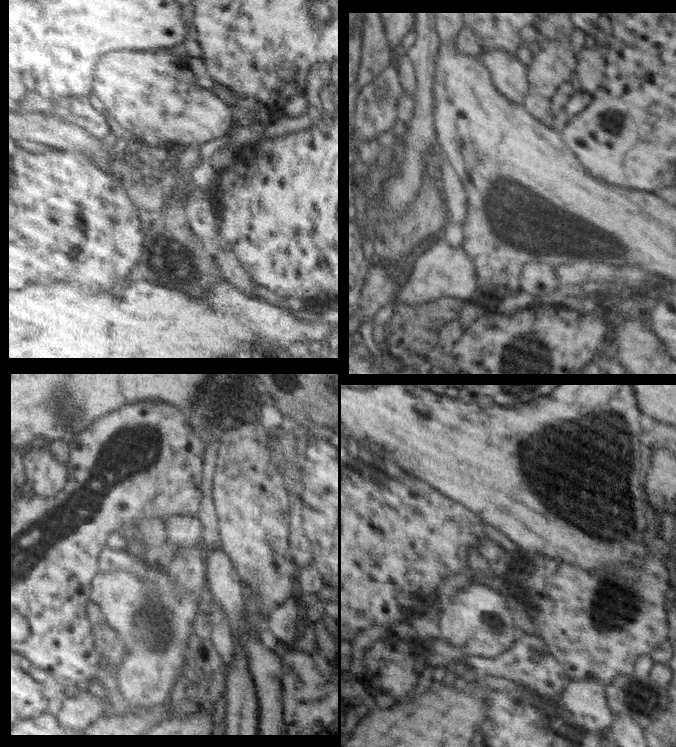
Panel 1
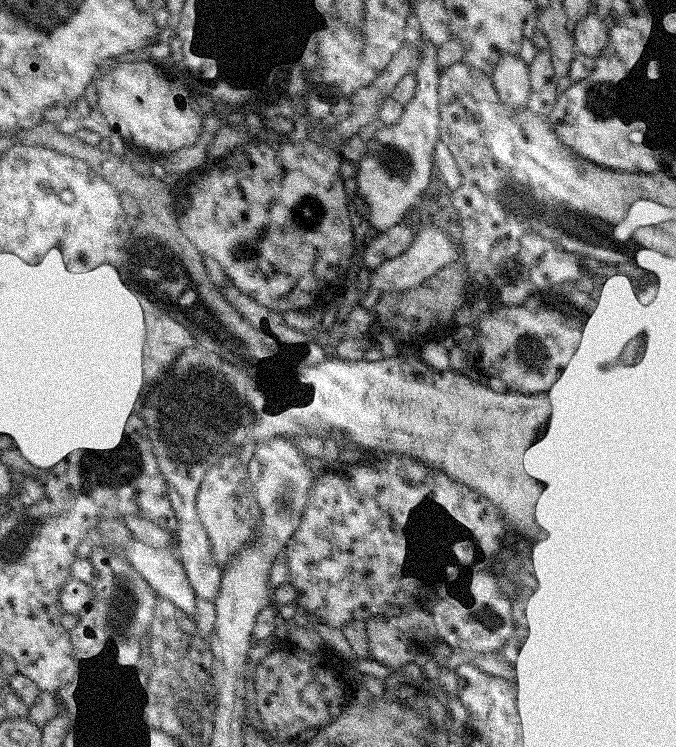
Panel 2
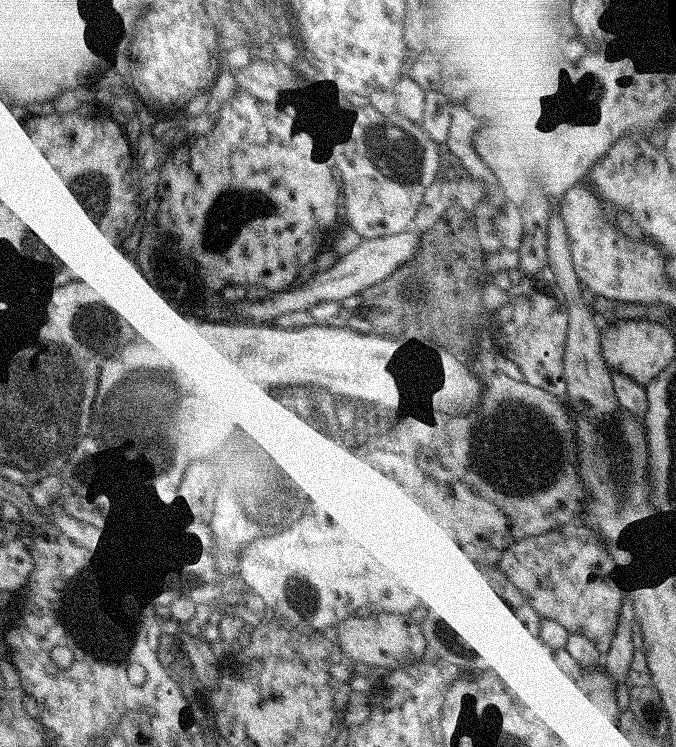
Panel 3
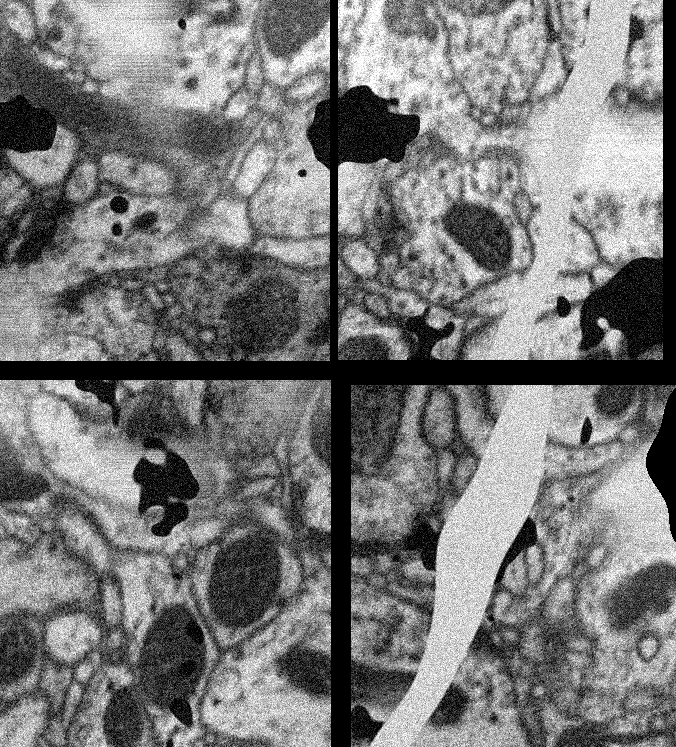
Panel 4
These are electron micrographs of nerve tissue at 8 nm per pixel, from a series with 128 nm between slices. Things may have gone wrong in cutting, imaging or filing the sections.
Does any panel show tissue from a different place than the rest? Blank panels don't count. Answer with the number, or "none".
none

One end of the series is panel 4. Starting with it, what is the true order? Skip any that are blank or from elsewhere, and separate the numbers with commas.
4, 3, 2, 1

